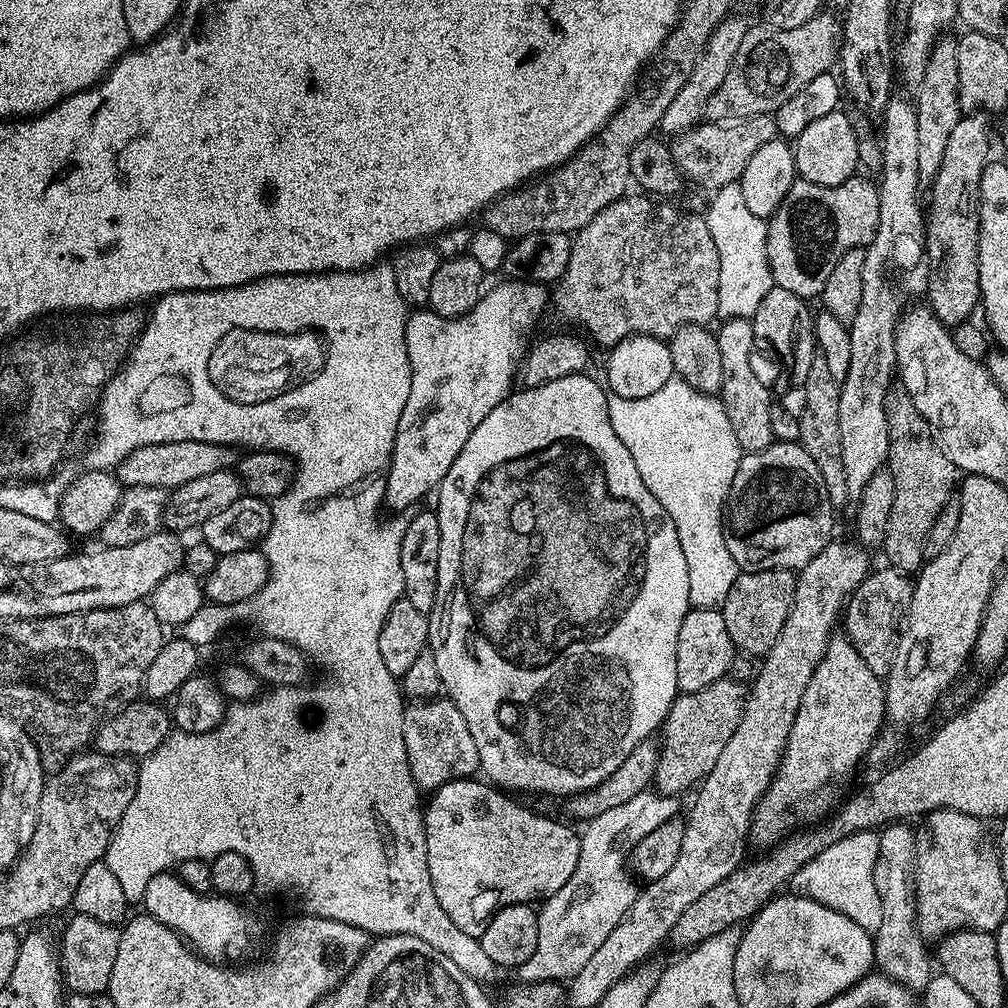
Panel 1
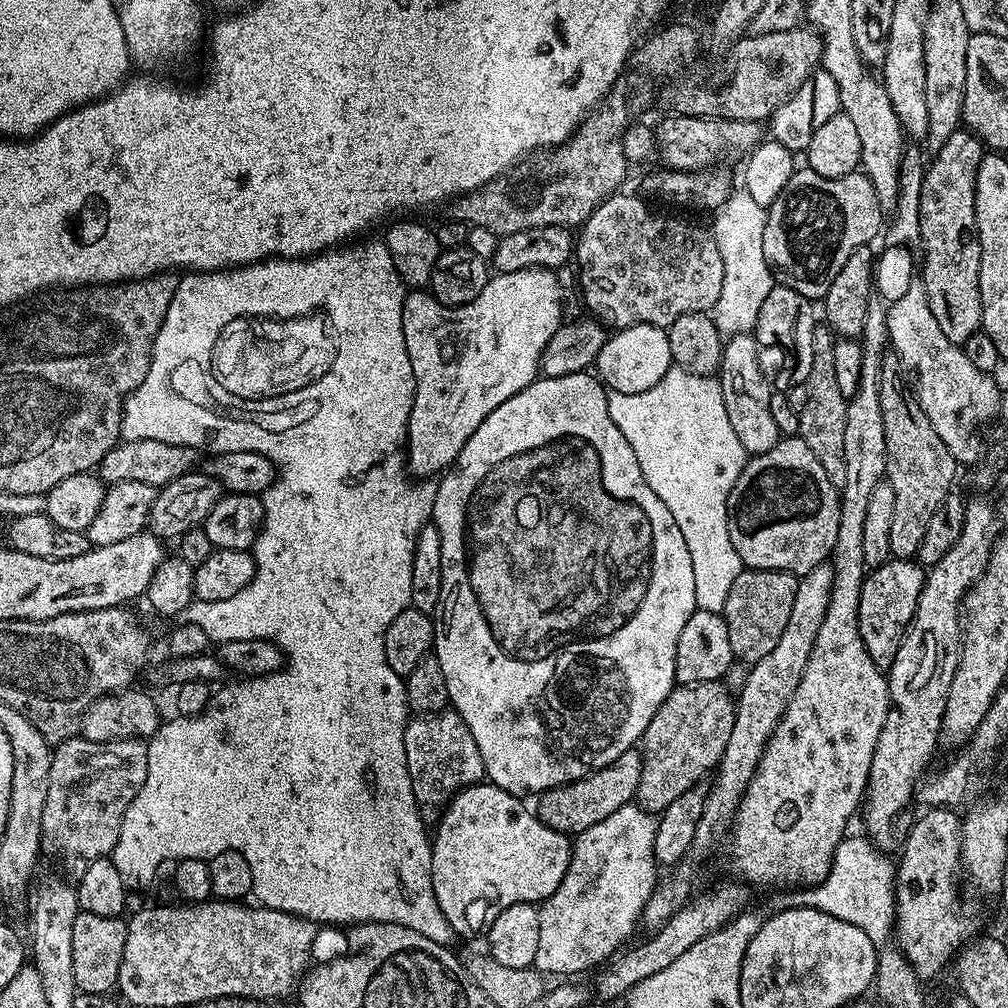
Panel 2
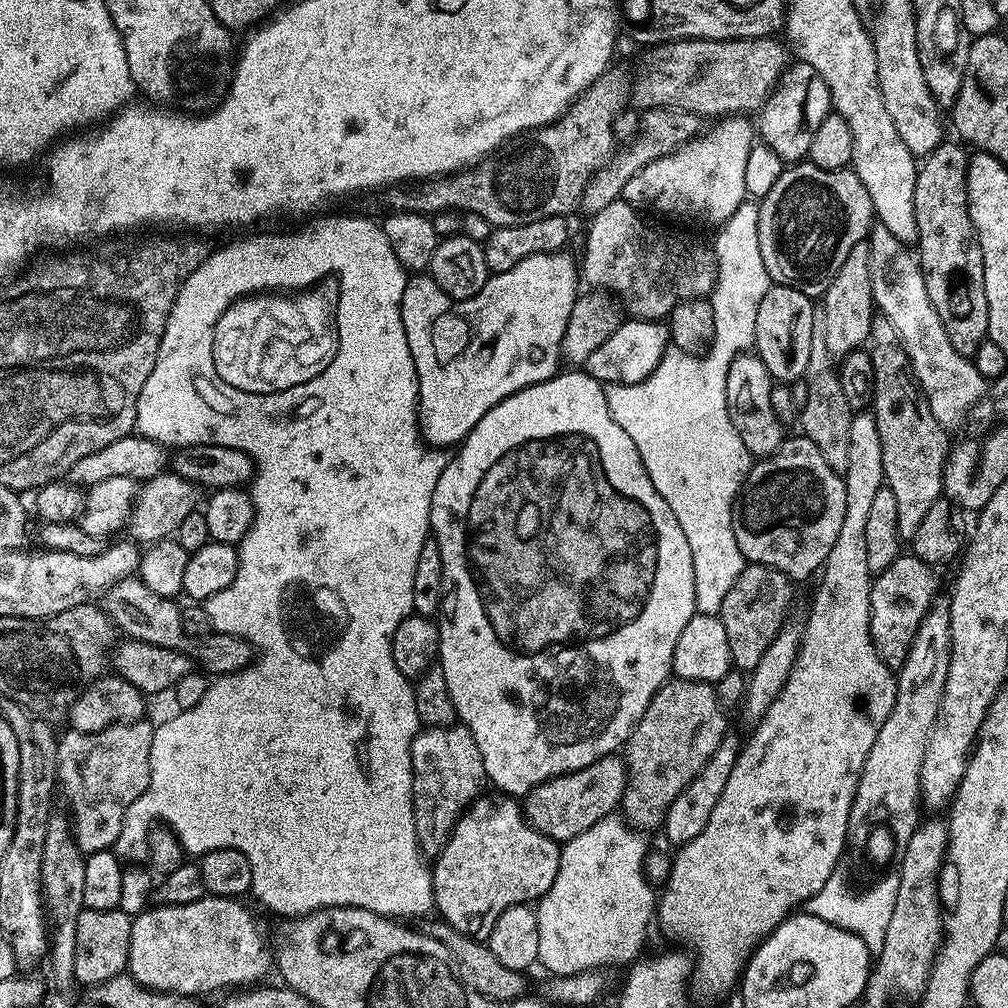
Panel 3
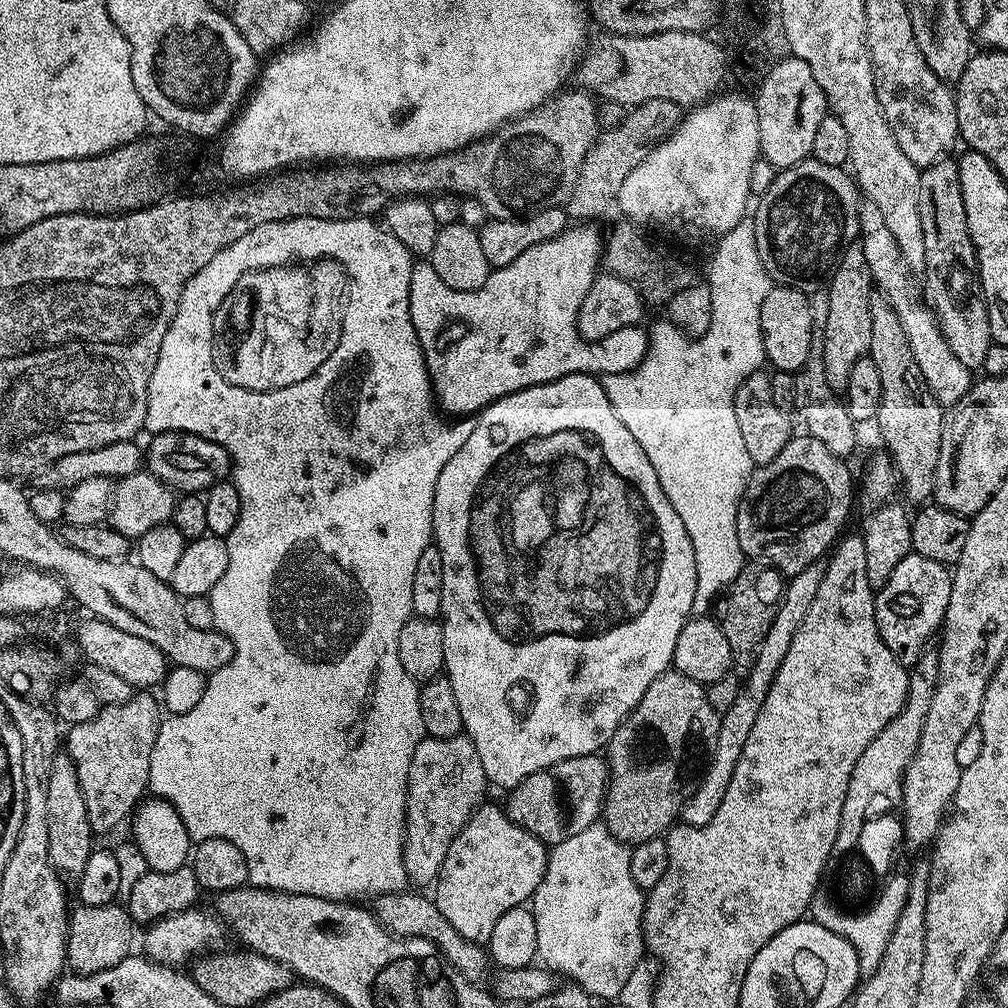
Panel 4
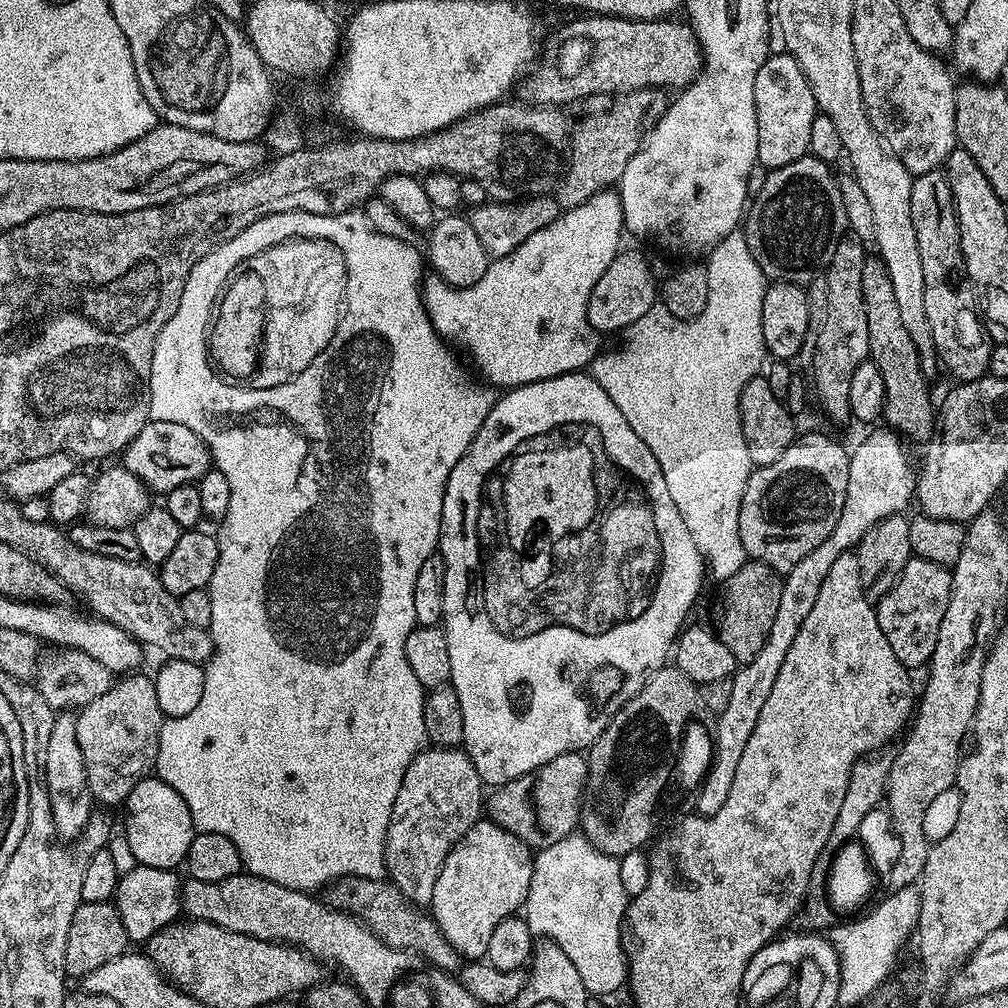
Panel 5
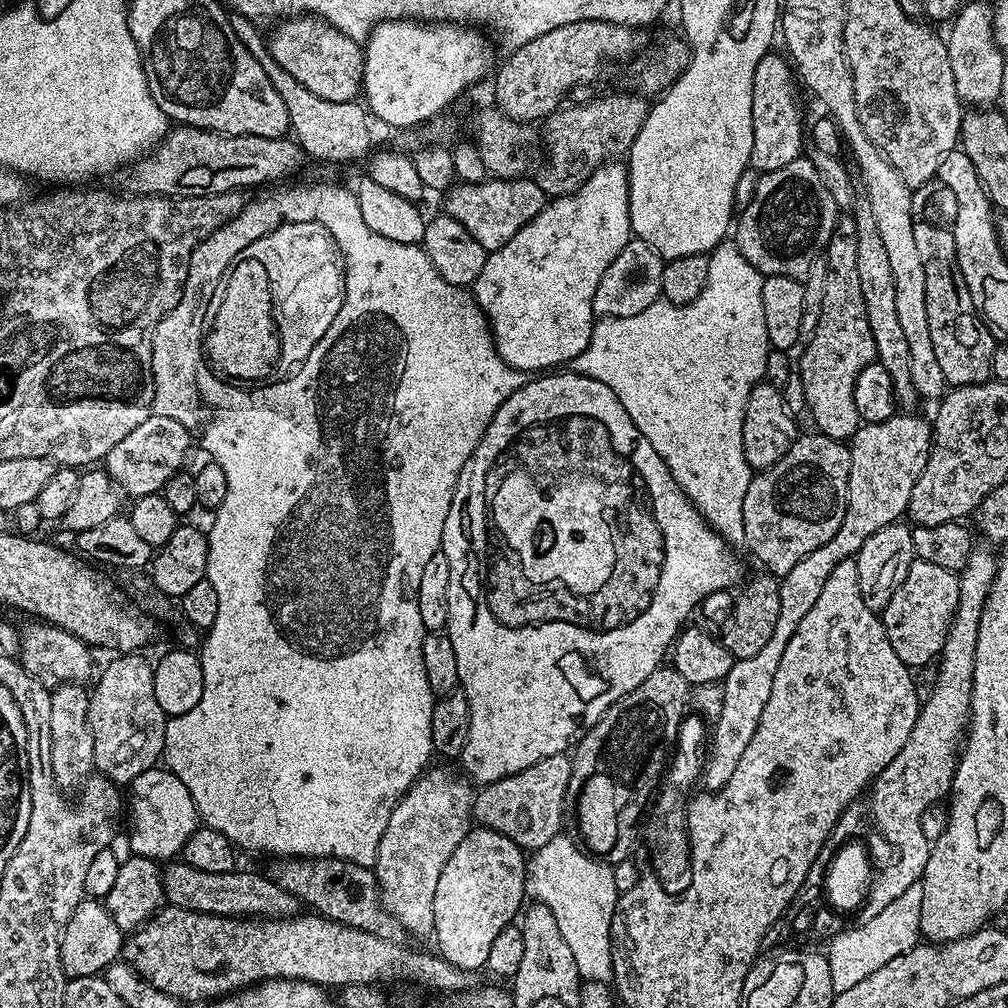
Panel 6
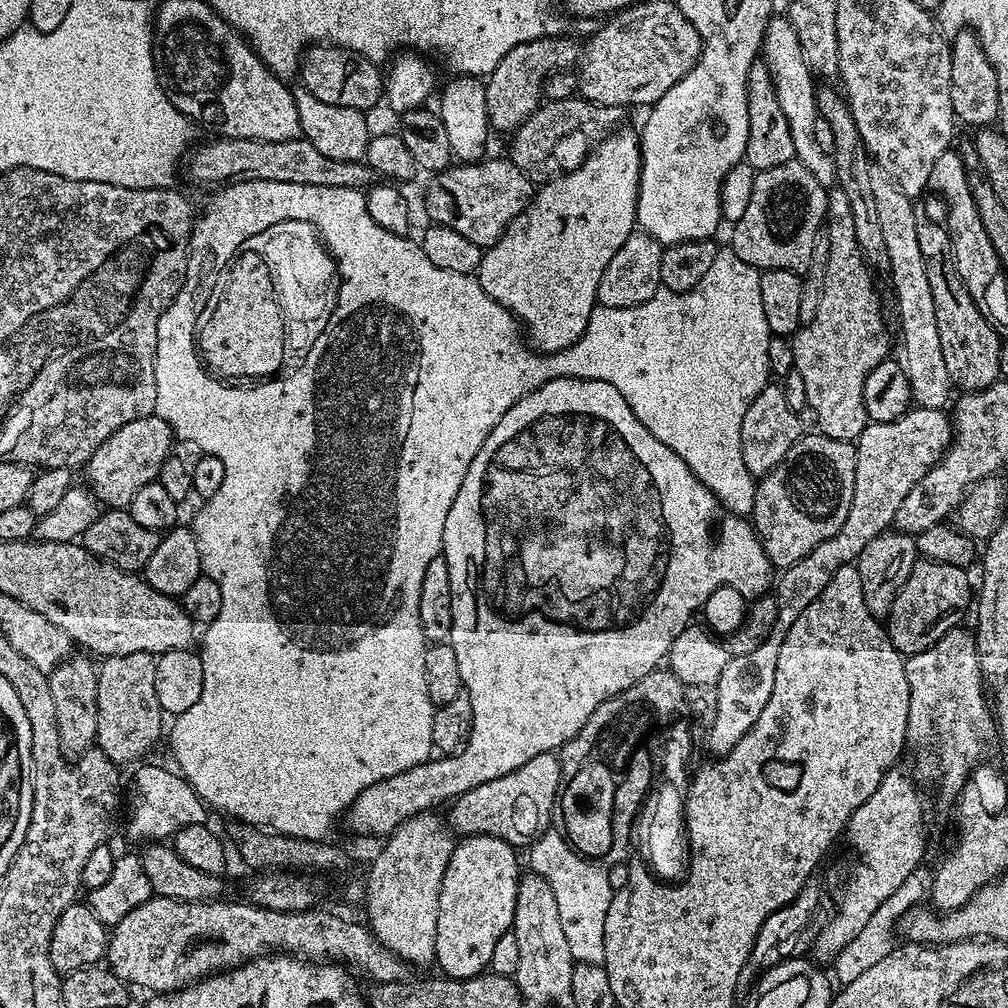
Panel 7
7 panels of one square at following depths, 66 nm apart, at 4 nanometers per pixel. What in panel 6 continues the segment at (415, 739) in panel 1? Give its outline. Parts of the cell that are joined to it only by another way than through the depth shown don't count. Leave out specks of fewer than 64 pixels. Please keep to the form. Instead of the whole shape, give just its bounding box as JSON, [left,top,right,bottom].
[374,766,474,937]

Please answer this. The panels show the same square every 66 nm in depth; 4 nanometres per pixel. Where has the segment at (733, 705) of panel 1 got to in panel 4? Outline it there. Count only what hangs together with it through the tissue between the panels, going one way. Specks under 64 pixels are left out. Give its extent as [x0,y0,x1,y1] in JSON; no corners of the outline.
[602,670,720,846]

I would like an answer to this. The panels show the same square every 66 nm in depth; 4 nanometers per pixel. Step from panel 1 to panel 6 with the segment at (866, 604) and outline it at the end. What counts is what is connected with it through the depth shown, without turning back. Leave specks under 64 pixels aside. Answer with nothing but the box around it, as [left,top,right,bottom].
[882,560,960,670]

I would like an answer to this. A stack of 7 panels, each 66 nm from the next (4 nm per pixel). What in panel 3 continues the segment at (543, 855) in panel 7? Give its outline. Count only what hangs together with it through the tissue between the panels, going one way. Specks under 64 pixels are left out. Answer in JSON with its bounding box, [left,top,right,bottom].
[535,814,658,976]

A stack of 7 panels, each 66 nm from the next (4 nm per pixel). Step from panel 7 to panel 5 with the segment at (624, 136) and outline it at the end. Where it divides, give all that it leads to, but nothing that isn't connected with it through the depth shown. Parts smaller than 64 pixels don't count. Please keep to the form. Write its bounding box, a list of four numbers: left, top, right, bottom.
[422,190,624,390]

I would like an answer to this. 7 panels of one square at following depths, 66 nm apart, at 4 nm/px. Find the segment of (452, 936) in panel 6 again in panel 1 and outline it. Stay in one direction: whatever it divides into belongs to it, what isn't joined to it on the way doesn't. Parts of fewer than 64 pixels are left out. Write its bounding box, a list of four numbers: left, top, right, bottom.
[422,779,581,938]

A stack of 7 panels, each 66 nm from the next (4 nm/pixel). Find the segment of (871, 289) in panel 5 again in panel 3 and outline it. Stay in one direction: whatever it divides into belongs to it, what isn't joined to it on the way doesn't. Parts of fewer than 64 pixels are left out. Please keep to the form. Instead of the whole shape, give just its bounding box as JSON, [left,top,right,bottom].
[870,314,950,542]

